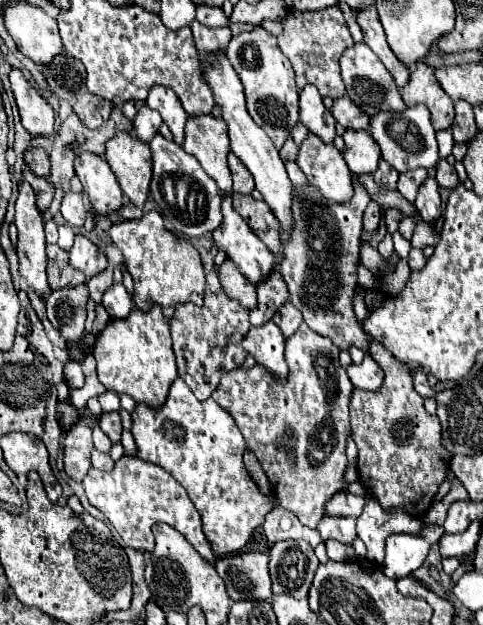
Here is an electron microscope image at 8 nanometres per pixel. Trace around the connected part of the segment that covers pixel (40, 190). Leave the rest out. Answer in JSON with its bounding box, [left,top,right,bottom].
[23,167,53,213]

